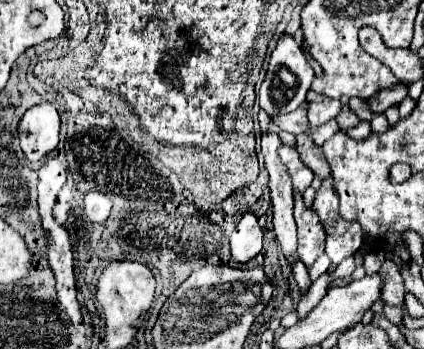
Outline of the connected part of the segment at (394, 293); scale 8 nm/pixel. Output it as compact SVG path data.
M386 258L382 268L380 268L380 274L384 276L382 300L390 306L402 308L402 304L404 304L404 280L400 276L400 268L390 258Z

